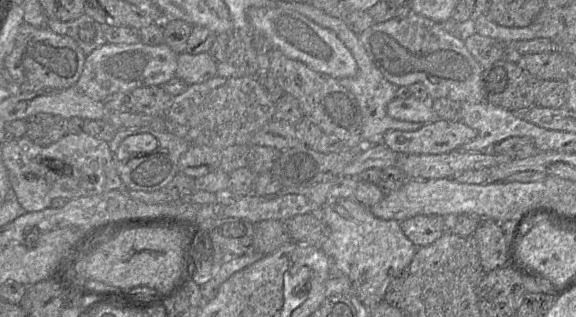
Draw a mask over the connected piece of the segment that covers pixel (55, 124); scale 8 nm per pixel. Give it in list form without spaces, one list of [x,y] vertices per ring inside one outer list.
[[[37,113],[26,119],[26,137],[41,146],[50,145],[63,137],[66,119],[51,113]]]

